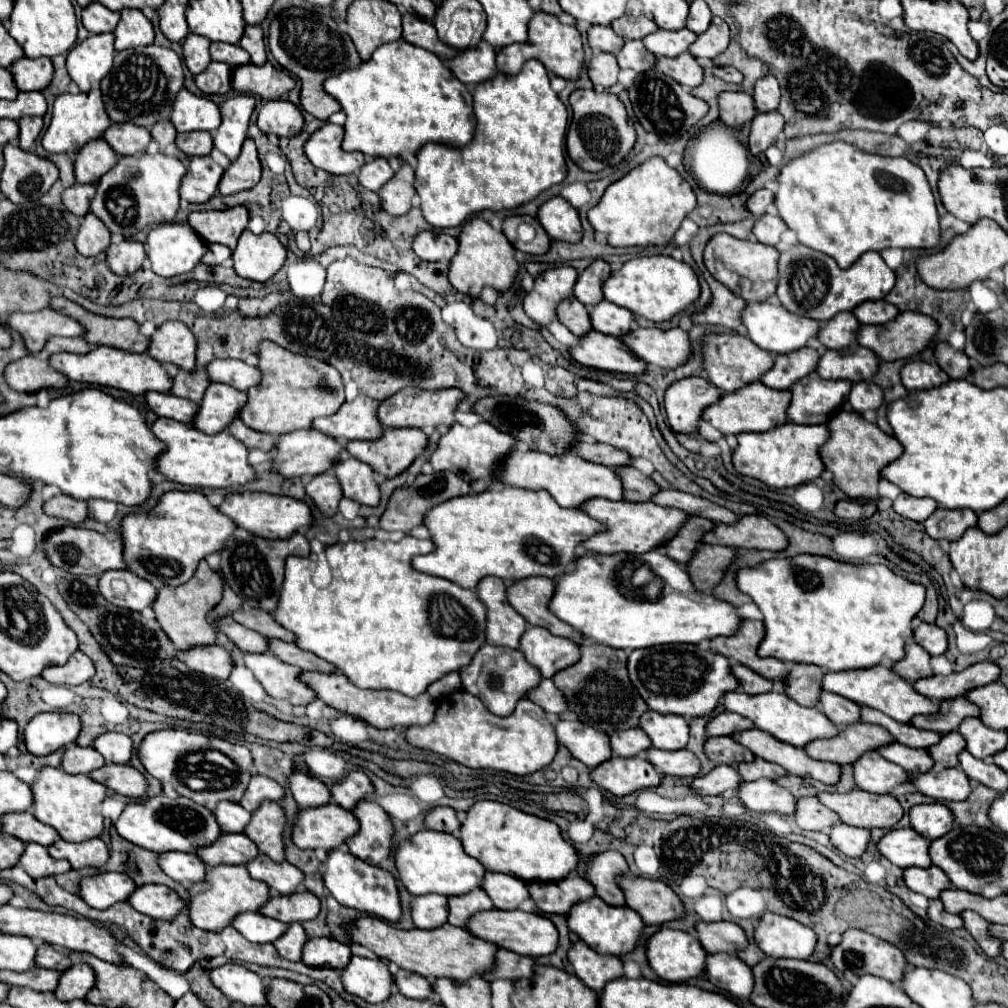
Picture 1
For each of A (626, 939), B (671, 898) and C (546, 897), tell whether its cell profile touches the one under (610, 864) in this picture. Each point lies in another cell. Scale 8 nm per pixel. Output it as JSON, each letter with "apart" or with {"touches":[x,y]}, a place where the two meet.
{"A":{"touches":[608,902]},"B":{"touches":[620,886]},"C":{"touches":[590,883]}}

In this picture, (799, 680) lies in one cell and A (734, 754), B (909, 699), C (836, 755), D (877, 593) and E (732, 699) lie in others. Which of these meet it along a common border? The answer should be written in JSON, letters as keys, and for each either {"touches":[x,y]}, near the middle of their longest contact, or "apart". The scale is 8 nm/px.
{"A":"apart","B":{"touches":[822,680]},"C":"apart","D":{"touches":[811,664]},"E":{"touches":[798,702]}}

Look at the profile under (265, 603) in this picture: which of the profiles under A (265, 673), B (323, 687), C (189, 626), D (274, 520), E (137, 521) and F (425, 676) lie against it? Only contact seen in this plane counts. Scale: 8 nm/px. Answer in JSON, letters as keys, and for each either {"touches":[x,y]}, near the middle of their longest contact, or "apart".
{"A":"apart","B":"apart","C":{"touches":[222,577]},"D":{"touches":[277,538]},"E":{"touches":[225,543]},"F":{"touches":[284,576]}}

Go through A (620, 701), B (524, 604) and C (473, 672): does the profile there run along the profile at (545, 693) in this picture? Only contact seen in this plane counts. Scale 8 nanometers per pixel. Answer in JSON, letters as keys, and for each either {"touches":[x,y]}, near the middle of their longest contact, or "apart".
{"A":{"touches":[561,692]},"B":"apart","C":{"touches":[534,688]}}

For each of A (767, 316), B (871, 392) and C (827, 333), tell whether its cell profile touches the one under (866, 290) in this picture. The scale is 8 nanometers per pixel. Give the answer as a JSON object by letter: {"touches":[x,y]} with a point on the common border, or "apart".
{"A":{"touches":[797,314]},"B":"apart","C":{"touches":[835,315]}}

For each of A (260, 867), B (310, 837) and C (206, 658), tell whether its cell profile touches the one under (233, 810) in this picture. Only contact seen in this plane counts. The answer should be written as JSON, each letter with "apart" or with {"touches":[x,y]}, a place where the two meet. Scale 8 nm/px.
{"A":"apart","B":"apart","C":"apart"}

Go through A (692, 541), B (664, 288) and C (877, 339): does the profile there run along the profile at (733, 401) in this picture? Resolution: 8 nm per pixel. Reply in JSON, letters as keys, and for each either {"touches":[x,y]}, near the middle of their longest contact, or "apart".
{"A":"apart","B":"apart","C":"apart"}

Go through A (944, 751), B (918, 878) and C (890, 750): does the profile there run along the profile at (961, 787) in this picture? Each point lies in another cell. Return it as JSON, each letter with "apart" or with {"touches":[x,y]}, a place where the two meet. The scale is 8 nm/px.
{"A":{"touches":[946,767]},"B":"apart","C":{"touches":[924,772]}}

